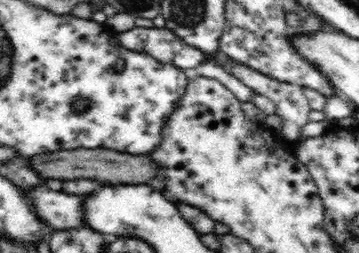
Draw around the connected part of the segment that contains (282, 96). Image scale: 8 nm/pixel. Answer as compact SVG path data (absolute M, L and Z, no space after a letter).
M237 62L230 63L226 71L254 89L256 94L269 97L276 105L275 114L283 121L278 138L289 144L299 143L303 138L302 127L309 122L308 113L311 110L302 86L271 79Z

